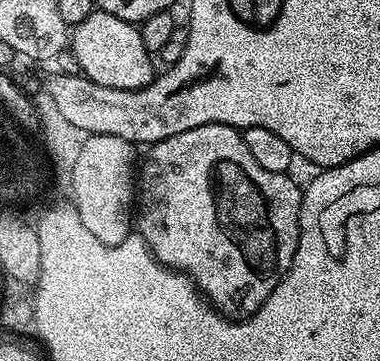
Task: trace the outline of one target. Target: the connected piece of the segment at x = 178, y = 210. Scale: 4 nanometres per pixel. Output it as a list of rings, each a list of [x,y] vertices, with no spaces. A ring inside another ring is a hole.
[[[201,125],[192,127],[192,131],[180,131],[180,135],[172,135],[163,141],[157,141],[149,146],[146,162],[141,162],[140,176],[136,181],[136,233],[143,237],[150,253],[162,265],[169,269],[176,269],[179,273],[185,273],[193,281],[198,292],[218,310],[219,313],[231,318],[241,319],[251,317],[272,295],[276,283],[288,271],[292,259],[296,255],[298,246],[298,216],[302,206],[302,189],[293,181],[290,173],[277,173],[276,171],[264,171],[244,143],[241,132],[232,125]]]

